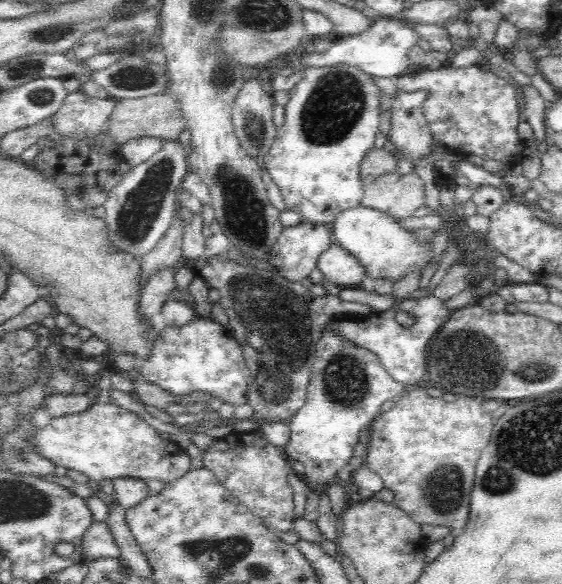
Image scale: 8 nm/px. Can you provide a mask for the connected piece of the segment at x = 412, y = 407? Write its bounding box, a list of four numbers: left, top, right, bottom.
[363,387,492,533]

